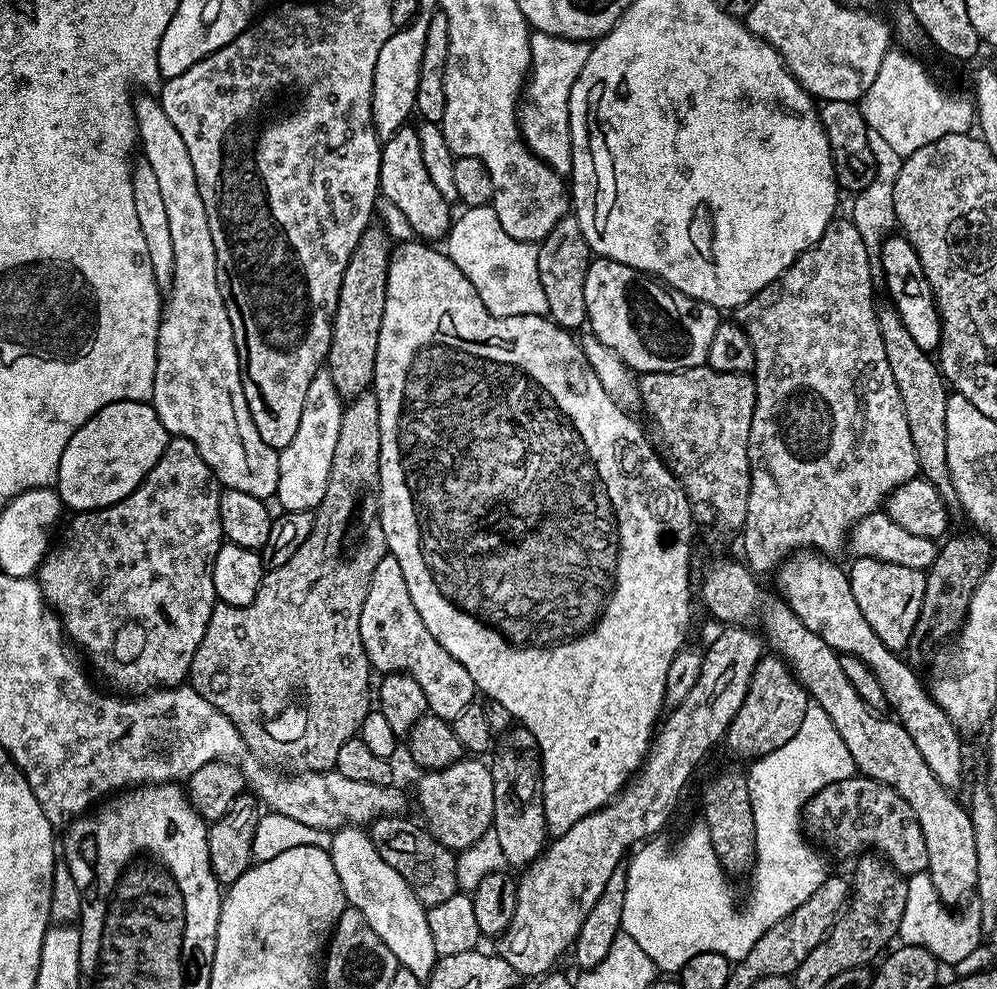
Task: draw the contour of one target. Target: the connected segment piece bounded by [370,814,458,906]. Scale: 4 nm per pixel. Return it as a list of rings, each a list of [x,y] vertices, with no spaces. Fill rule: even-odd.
[[[397,814],[372,821],[370,835],[373,843],[376,844],[378,854],[394,870],[402,874],[402,878],[409,883],[411,890],[414,890],[414,894],[425,906],[445,902],[458,892],[455,876],[457,853],[438,843],[428,833],[427,827],[419,823],[411,824],[410,821],[403,820],[404,818],[403,815]]]

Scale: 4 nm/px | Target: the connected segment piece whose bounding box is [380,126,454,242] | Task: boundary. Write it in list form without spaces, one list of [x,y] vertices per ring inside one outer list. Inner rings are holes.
[[[399,128],[389,140],[383,141],[380,150],[380,191],[398,206],[410,222],[415,235],[424,242],[440,242],[447,237],[454,221],[450,201],[438,194],[430,174],[426,174],[426,162],[422,162],[422,150],[416,128]],[[439,240],[439,241],[436,241]]]

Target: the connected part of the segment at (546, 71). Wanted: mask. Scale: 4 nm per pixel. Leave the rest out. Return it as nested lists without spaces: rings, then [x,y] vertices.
[[[533,31],[530,35],[530,58],[532,66],[528,70],[528,78],[524,85],[522,99],[518,105],[518,127],[524,143],[543,164],[549,164],[559,176],[568,178],[572,174],[572,135],[570,134],[570,90],[574,90],[574,82],[578,82],[578,74],[582,74],[582,66],[586,66],[586,58],[590,58],[591,47],[583,40],[567,40],[554,34]]]

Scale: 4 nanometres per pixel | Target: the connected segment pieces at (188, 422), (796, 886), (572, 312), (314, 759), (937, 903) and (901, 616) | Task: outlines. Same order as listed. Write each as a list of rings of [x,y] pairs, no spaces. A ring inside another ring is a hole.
[[[152,94],[140,95],[134,100],[138,144],[141,149],[144,147],[143,159],[150,162],[150,170],[154,170],[154,175],[158,177],[174,246],[174,278],[172,287],[167,289],[166,303],[160,317],[150,403],[169,437],[181,436],[194,442],[198,454],[202,454],[224,488],[242,490],[242,494],[254,494],[254,498],[267,501],[276,494],[280,453],[262,442],[258,426],[254,426],[254,418],[250,418],[250,406],[246,406],[234,330],[230,326],[230,314],[226,314],[222,290],[218,286],[214,238],[210,238],[210,222],[206,218],[206,206],[202,206],[202,194],[198,194],[194,165],[190,162],[190,154],[186,154],[186,142],[182,142],[182,134],[178,134],[174,122],[166,118],[166,110],[162,110],[159,99]]]
[[[809,703],[802,718],[802,726],[798,726],[798,734],[794,734],[786,746],[778,746],[778,750],[770,754],[755,757],[751,764],[752,769],[747,769],[746,775],[754,810],[756,858],[750,869],[752,889],[748,892],[748,901],[741,908],[732,897],[729,877],[720,864],[718,854],[714,854],[708,828],[702,822],[690,825],[680,844],[673,848],[664,838],[652,838],[641,843],[631,853],[632,861],[631,856],[627,861],[626,898],[622,902],[620,927],[623,935],[638,942],[646,958],[650,958],[650,962],[654,962],[661,973],[679,973],[680,967],[691,956],[703,952],[722,954],[730,962],[746,958],[746,954],[754,950],[754,942],[758,942],[758,938],[762,938],[762,934],[766,934],[774,922],[782,922],[786,914],[802,906],[802,902],[806,902],[806,898],[810,898],[810,894],[814,894],[814,890],[818,890],[818,886],[822,886],[822,882],[830,875],[830,868],[819,852],[821,849],[811,848],[804,841],[805,833],[802,831],[804,805],[809,798],[818,794],[827,784],[836,784],[858,772],[854,758],[850,758],[850,750],[846,750],[846,742],[842,742],[838,730],[834,730],[834,722],[830,722],[830,714],[826,714],[826,710],[819,708],[816,703]]]
[[[574,214],[563,216],[558,226],[554,226],[554,230],[550,230],[548,237],[539,241],[538,245],[538,275],[549,307],[547,315],[560,328],[583,329],[588,319],[586,274],[594,253],[582,234],[578,218]]]
[[[366,391],[356,397],[345,407],[342,414],[342,430],[338,430],[338,446],[334,446],[334,462],[330,466],[330,478],[326,486],[326,494],[319,508],[315,509],[316,525],[310,530],[310,538],[294,550],[294,555],[286,566],[269,568],[265,571],[262,582],[258,586],[258,594],[250,606],[235,608],[229,604],[217,603],[210,614],[210,622],[206,626],[206,634],[202,634],[202,642],[192,659],[190,687],[206,702],[210,702],[219,712],[230,718],[232,725],[244,740],[245,749],[252,752],[261,765],[271,766],[285,774],[301,772],[326,772],[335,769],[338,750],[342,750],[345,742],[357,739],[362,722],[370,710],[368,704],[368,683],[374,677],[373,669],[368,662],[368,655],[362,646],[360,637],[360,619],[362,606],[366,602],[366,594],[370,590],[370,578],[374,578],[374,566],[382,562],[386,554],[384,531],[380,521],[380,502],[378,489],[380,487],[380,423],[378,422],[378,402],[371,391]]]
[[[926,872],[913,873],[907,879],[906,905],[899,922],[897,937],[906,945],[922,946],[946,966],[955,966],[966,958],[971,951],[981,947],[981,903],[976,897],[967,899],[961,907],[962,915],[954,914],[941,899],[933,880]]]
[[[872,557],[853,559],[850,579],[858,610],[866,614],[866,622],[874,626],[874,634],[890,646],[890,650],[903,653],[912,642],[914,622],[918,622],[918,610],[922,606],[925,573],[892,562],[875,560]]]

